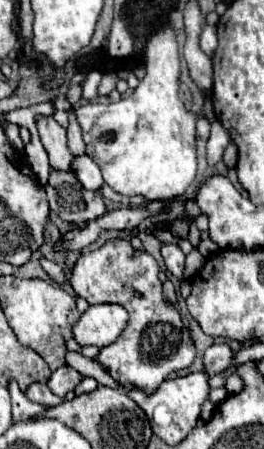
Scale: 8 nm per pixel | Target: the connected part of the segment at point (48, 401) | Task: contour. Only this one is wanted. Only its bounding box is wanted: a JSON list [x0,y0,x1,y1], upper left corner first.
[24,383,62,407]

